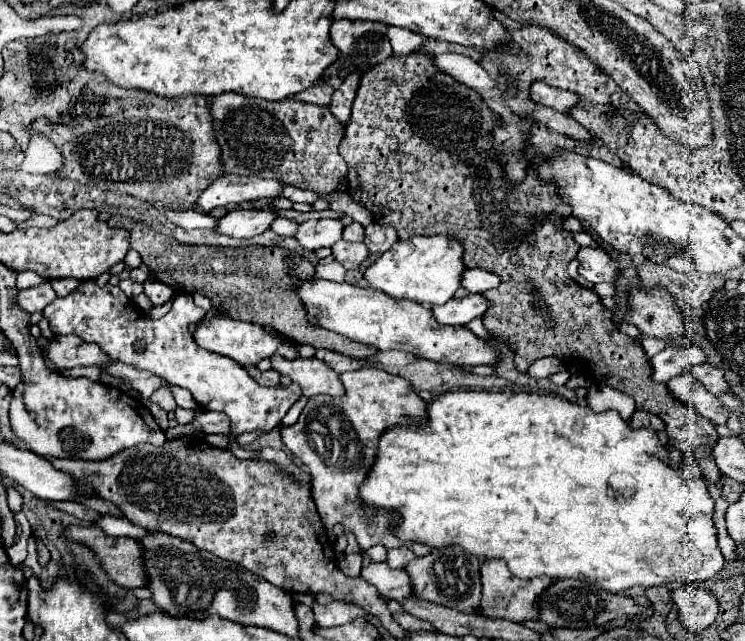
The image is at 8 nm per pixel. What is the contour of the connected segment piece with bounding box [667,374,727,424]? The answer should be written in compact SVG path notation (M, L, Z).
M691 374L675 376L667 382L667 388L673 398L691 404L701 416L705 416L713 424L725 424L727 408L717 400L715 394L707 392L705 386L701 386Z

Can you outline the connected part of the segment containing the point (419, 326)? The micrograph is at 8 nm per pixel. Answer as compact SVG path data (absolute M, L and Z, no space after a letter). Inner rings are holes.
M309 278L299 280L295 286L299 300L307 310L307 320L313 326L333 330L353 342L361 342L367 346L375 346L379 350L403 350L417 358L423 356L449 356L449 358L425 358L455 366L477 366L489 364L493 366L499 360L499 354L491 350L481 338L477 338L471 330L463 326L441 326L431 310L423 308L415 302L395 302L383 292L373 288L359 288L351 284L337 284L329 280Z

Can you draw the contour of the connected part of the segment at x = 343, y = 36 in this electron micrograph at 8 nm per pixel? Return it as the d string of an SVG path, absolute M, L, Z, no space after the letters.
M333 20L331 24L331 42L339 48L337 60L325 70L323 82L329 84L333 78L339 78L341 82L355 72L367 72L373 66L387 60L391 52L391 44L387 38L387 26L381 22L367 22L367 20Z

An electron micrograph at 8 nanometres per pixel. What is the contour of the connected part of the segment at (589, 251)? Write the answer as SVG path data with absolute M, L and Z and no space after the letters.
M583 246L577 252L579 260L579 276L585 280L599 284L599 282L613 282L617 264L609 258L609 254L601 246Z

